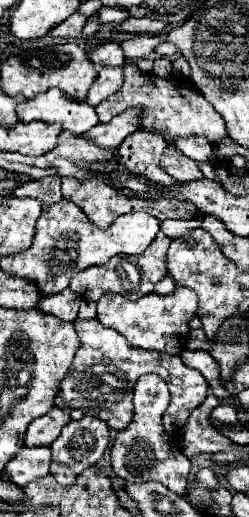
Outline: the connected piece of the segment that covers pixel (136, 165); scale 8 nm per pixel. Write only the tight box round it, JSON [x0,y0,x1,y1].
[116,130,179,186]

